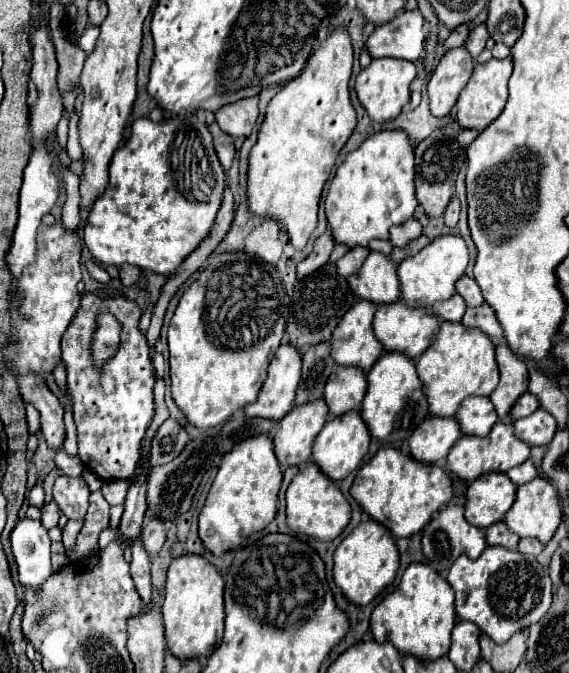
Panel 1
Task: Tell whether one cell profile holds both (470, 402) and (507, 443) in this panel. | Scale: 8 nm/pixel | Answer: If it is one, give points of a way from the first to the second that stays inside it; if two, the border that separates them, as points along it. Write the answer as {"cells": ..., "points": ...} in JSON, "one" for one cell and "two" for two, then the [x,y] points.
{"cells":"two","points":[[462,434],[469,434],[477,437],[486,437],[491,432],[493,425],[495,425],[495,423],[497,423],[497,421],[499,420]]}

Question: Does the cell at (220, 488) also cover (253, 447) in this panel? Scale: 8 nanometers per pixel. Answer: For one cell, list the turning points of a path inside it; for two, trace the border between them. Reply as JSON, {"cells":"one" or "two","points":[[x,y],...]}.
{"cells":"one","points":[[218,484],[246,447]]}

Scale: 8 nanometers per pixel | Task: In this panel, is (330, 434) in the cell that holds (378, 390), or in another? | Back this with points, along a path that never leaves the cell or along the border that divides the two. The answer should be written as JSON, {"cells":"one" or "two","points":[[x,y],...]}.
{"cells":"two","points":[[360,410],[360,416],[363,416],[364,424],[367,424],[368,432],[370,432],[370,434],[373,437]]}

